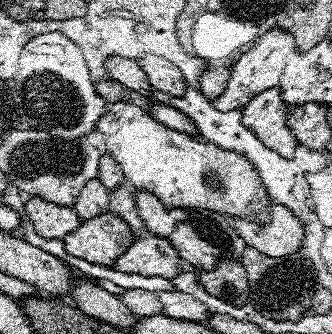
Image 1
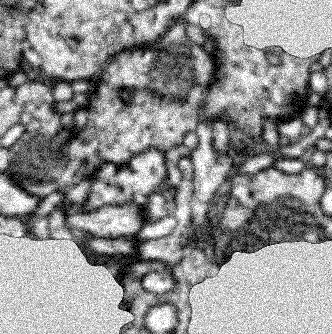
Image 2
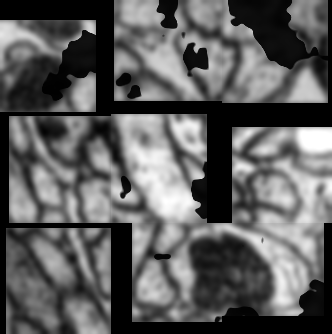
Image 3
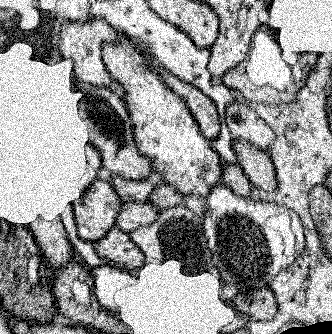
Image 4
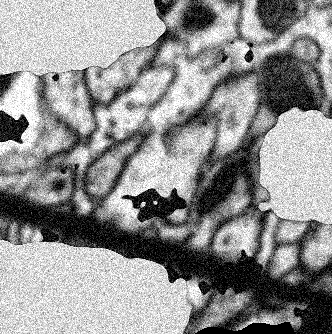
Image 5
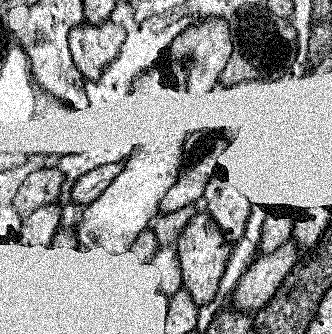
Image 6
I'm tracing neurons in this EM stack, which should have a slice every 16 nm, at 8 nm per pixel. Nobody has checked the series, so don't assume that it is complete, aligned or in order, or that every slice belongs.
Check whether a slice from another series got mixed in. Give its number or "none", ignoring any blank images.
2

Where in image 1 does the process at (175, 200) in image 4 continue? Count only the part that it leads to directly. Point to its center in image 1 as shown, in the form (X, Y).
(111, 173)

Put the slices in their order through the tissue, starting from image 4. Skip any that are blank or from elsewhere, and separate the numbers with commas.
4, 5, 6, 3, 1

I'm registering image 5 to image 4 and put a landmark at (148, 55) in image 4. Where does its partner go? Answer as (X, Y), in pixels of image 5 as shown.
(169, 141)

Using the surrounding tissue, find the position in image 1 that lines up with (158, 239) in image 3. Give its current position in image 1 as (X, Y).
(90, 211)

